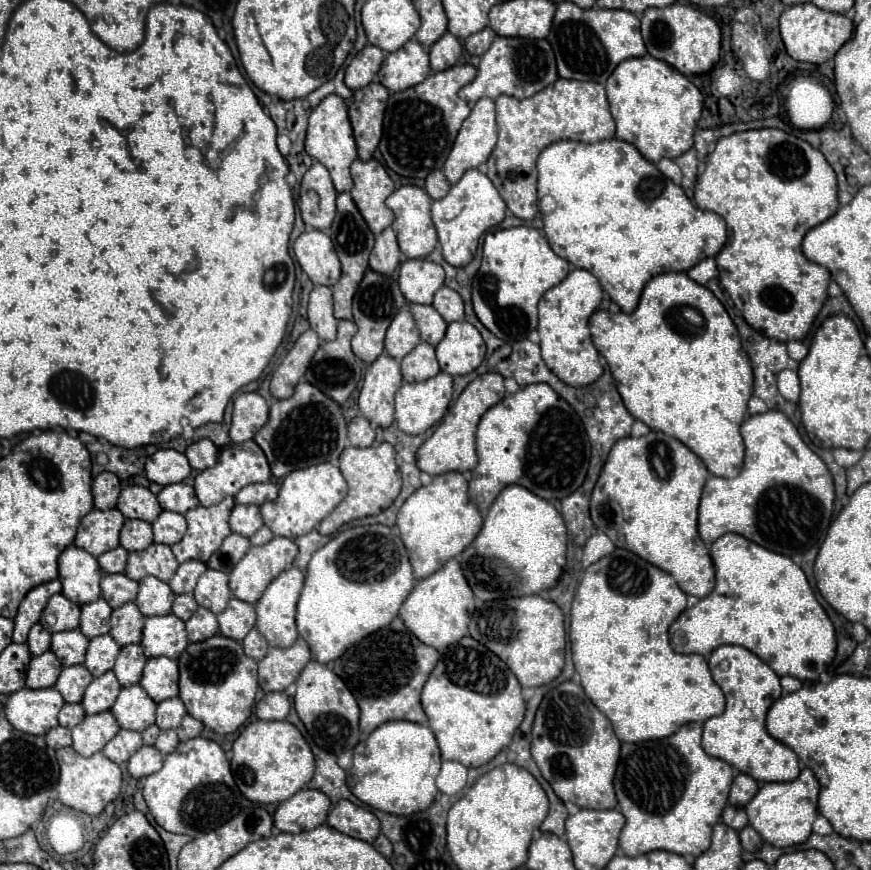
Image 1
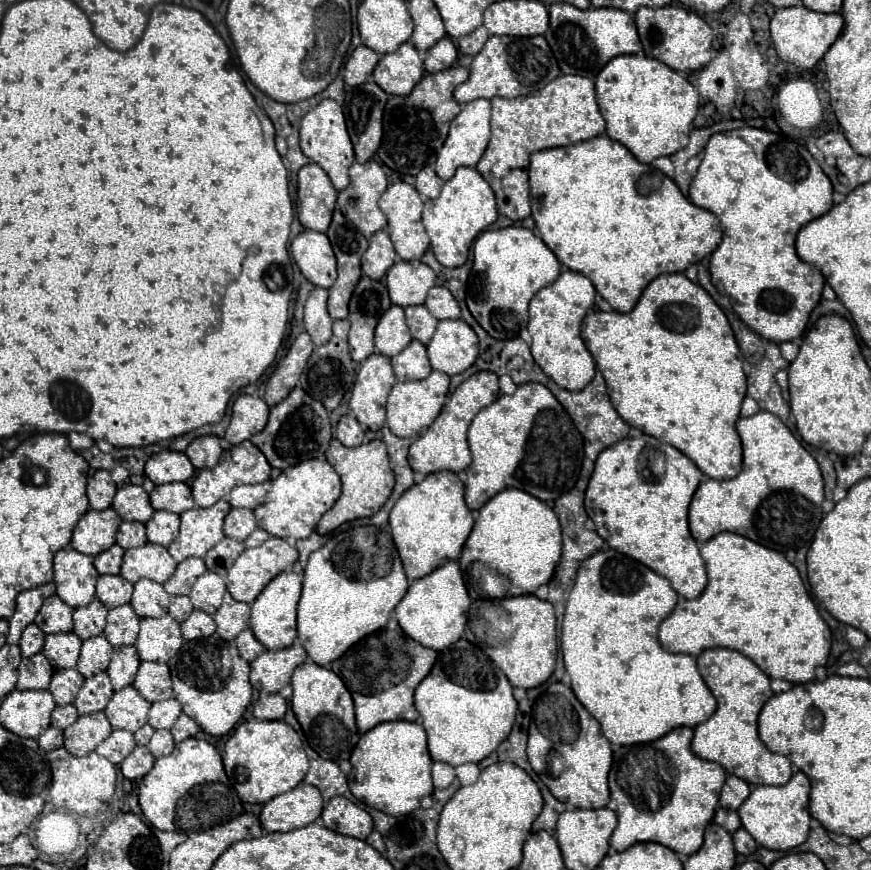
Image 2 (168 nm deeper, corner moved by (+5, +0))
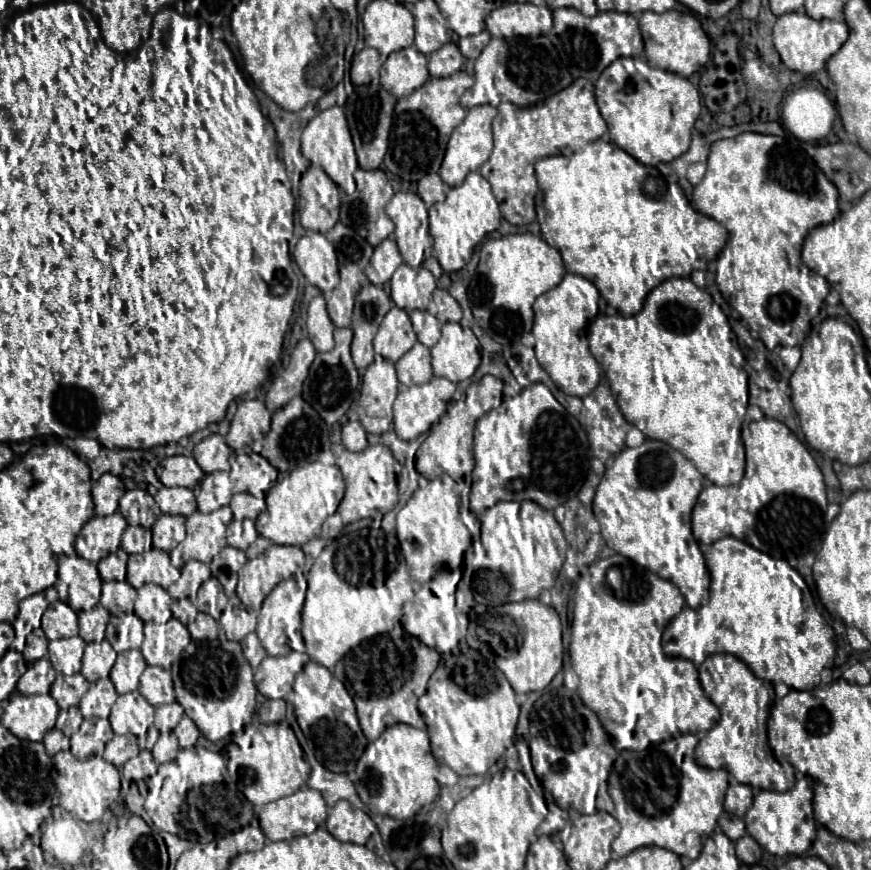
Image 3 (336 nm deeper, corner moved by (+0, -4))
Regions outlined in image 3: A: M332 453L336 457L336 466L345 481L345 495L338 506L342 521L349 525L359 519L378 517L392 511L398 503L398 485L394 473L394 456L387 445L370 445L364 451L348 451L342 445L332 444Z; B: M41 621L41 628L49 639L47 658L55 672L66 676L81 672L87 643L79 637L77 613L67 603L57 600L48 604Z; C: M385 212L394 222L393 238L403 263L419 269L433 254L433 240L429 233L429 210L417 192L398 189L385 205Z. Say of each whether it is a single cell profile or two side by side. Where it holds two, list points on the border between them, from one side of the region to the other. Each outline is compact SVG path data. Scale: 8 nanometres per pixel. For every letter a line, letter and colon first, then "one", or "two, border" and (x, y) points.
A: one
B: two, border (78, 636), (73, 635), (49, 640)
C: one

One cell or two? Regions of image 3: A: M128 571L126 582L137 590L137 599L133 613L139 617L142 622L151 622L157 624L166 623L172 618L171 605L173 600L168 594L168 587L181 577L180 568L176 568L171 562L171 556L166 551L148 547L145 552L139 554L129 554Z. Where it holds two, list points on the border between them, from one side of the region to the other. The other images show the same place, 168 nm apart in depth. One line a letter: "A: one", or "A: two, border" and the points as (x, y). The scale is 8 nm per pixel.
A: two, border (136, 589), (148, 582), (153, 582), (167, 589)

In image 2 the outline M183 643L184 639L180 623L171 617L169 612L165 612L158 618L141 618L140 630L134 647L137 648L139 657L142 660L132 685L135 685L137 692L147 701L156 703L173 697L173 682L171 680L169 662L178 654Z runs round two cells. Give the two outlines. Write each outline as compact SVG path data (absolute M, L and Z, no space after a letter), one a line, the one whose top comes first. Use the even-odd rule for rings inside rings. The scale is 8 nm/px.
M165 612L158 618L141 618L134 647L142 661L169 663L178 654L183 643L180 623L169 612Z
M142 661L135 681L132 683L140 695L151 703L173 697L173 682L170 664L157 661Z

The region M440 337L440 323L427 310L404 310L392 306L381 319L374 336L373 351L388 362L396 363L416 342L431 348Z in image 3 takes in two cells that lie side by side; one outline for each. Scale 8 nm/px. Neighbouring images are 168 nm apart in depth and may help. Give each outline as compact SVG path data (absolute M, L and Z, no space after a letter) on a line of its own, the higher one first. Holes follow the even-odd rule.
M392 306L381 319L379 329L374 336L374 349L378 355L382 355L388 362L396 363L398 359L412 349L416 344L417 336L414 333L412 322L407 310Z
M409 309L407 314L412 322L414 333L416 333L417 342L428 348L436 345L441 337L441 326L436 318L433 318L427 310Z

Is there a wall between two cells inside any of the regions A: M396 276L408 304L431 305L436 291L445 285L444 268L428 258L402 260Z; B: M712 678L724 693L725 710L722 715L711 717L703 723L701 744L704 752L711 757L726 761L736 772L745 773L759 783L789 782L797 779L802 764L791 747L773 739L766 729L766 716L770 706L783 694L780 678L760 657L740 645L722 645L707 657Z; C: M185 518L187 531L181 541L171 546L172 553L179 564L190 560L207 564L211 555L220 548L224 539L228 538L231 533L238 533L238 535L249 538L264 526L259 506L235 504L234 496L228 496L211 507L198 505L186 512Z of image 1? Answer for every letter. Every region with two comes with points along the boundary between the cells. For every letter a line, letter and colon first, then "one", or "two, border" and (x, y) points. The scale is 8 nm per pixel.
A: one
B: one
C: two, border (235, 504), (228, 517), (228, 525), (233, 532)

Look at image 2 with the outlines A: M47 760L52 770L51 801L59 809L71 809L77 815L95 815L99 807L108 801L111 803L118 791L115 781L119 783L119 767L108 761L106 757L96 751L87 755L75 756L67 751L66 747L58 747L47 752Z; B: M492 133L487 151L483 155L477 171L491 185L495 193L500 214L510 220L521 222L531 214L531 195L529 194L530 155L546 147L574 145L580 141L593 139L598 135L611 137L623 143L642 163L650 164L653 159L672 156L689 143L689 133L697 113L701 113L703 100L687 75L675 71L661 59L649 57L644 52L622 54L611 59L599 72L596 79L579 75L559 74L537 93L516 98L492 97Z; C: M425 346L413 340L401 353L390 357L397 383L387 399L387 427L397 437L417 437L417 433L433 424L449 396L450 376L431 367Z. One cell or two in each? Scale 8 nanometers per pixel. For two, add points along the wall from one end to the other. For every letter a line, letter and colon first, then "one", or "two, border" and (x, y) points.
A: one
B: two, border (594, 79), (596, 101), (606, 124), (606, 133)
C: two, border (433, 370), (423, 378), (411, 380), (397, 379)

